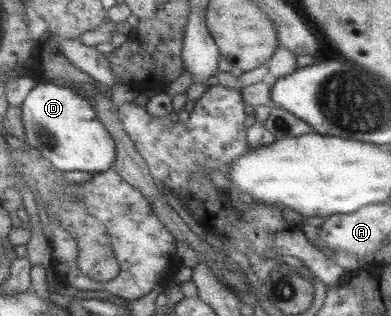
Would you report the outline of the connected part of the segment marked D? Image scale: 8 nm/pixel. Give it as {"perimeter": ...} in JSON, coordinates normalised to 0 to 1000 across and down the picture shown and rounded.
{"perimeter":[[[97,256],[49,323],[61,459],[92,468],[113,506],[123,506],[153,544],[207,541],[256,547],[279,538],[294,500],[294,459],[276,411],[251,383],[225,316],[205,307],[176,275],[143,272],[130,256]]]}

